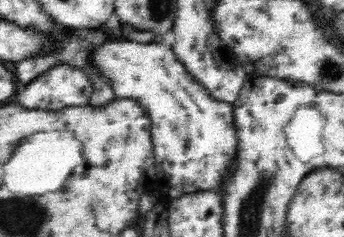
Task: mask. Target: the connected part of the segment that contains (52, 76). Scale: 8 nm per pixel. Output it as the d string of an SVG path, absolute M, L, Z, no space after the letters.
M63 65L52 67L24 85L18 101L28 109L59 110L88 104L91 93L88 76L75 67Z

